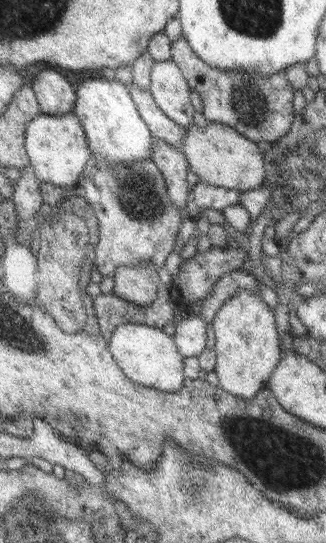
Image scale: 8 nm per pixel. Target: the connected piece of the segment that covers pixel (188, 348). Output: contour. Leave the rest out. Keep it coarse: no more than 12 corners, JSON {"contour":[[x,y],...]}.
{"contour":[[193,314],[175,323],[171,338],[182,357],[206,347],[206,321]]}

